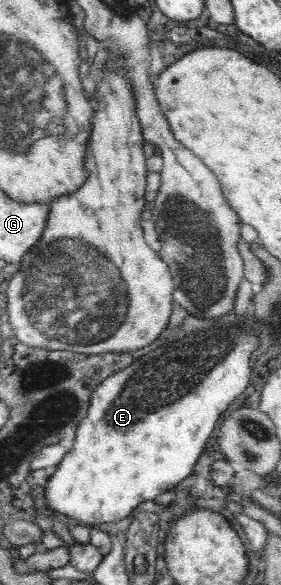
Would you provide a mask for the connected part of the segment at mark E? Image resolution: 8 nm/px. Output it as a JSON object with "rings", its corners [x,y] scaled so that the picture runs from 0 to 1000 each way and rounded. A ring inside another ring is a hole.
{"rings":[[[843,550],[836,554],[794,554],[786,559],[740,559],[722,564],[694,564],[680,571],[619,581],[594,591],[573,591],[537,602],[498,610],[495,615],[473,619],[466,626],[452,626],[445,632],[431,636],[409,636],[395,639],[381,650],[367,650],[367,656],[352,656],[352,663],[338,663],[338,670],[324,674],[324,691],[313,697],[313,704],[285,721],[281,732],[270,735],[267,756],[256,768],[242,768],[231,779],[217,785],[217,790],[203,795],[203,802],[189,807],[189,812],[171,819],[160,834],[160,846],[167,850],[167,865],[196,877],[210,877],[246,885],[263,885],[310,899],[349,899],[381,892],[438,892],[466,889],[466,884],[530,855],[559,855],[566,848],[580,848],[580,841],[609,838],[623,827],[637,827],[648,821],[658,821],[680,807],[687,807],[690,797],[701,793],[701,786],[722,769],[737,764],[737,756],[765,735],[772,723],[790,720],[790,715],[815,706],[815,694],[836,680],[851,680],[851,674],[865,674],[865,667],[886,660],[893,653],[893,612],[900,612],[900,598],[915,595],[922,588],[922,578],[907,578],[893,571],[893,564],[879,561],[851,561],[851,557],[875,557],[872,550]]]}

